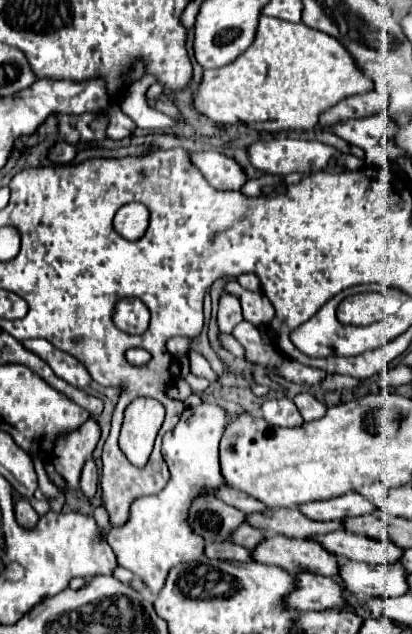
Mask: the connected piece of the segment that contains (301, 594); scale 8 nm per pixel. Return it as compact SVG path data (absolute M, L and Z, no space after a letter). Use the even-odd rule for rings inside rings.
M302 572L296 574L296 580L298 586L284 600L286 608L294 612L304 612L304 610L328 610L336 608L338 604L344 604L342 586L332 578Z

